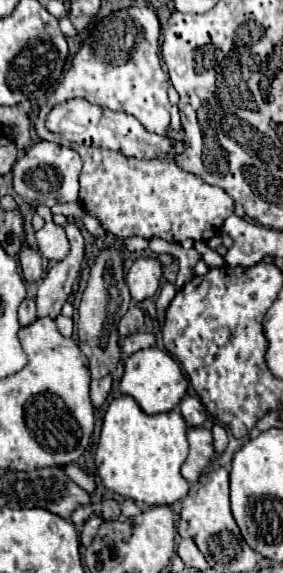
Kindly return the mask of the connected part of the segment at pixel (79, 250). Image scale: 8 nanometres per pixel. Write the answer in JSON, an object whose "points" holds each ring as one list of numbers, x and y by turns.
{"points":[[69,222,67,228,67,238,71,244,69,254,55,262,47,274,43,276,43,280,39,280,39,290,37,290,37,316,49,316,49,318,57,318,61,314,61,306,67,300,67,294,73,288,73,282,81,270,81,262,83,262,83,254,85,254,85,242,83,236,79,232,79,228]]}

